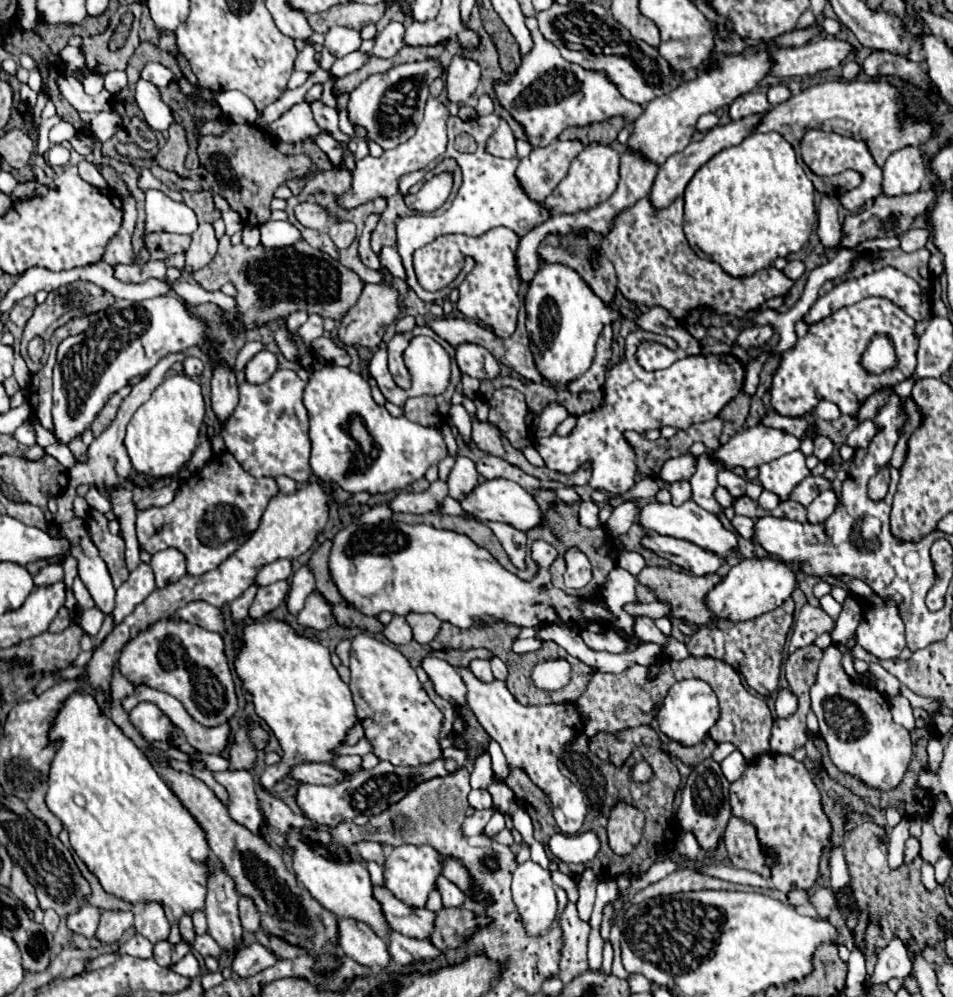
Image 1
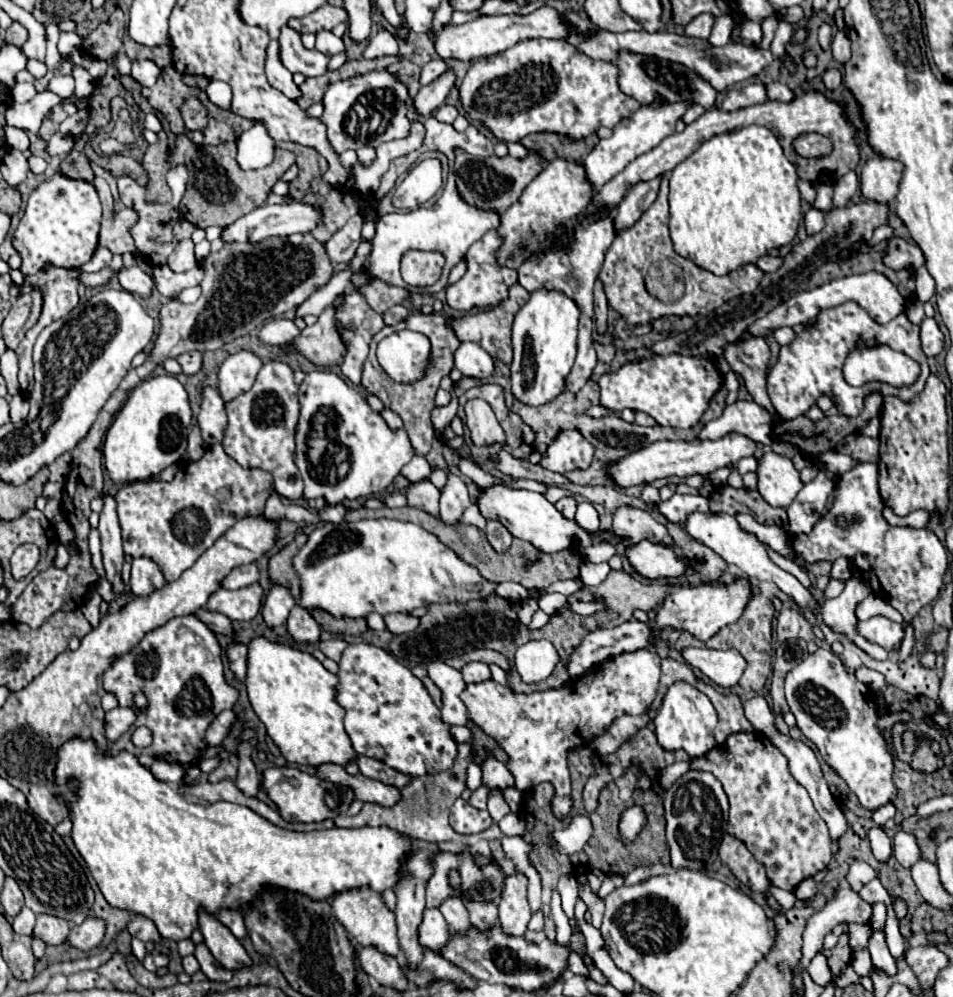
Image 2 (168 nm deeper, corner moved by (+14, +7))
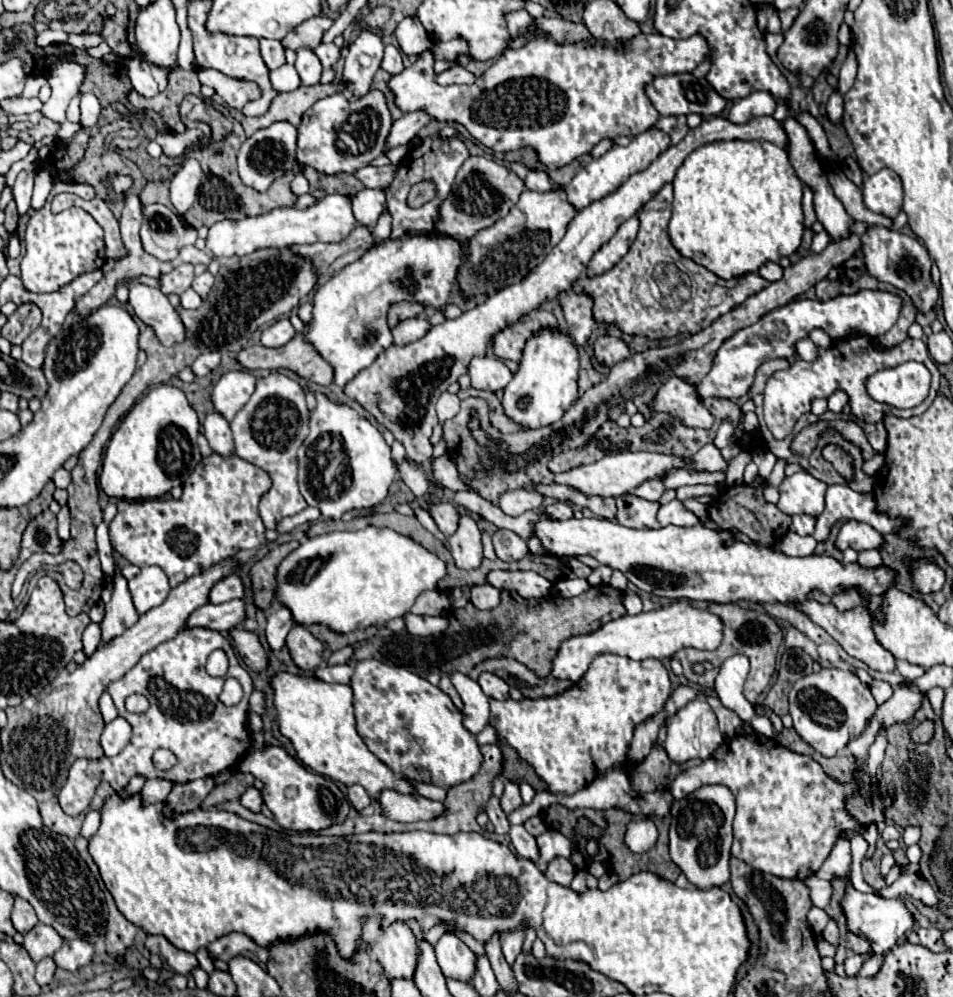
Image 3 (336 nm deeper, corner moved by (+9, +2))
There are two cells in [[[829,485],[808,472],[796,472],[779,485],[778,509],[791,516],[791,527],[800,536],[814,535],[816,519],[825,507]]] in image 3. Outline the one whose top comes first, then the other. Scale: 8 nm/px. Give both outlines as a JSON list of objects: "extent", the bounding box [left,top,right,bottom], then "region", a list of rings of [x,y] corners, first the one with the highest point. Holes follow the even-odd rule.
[{"extent":[778,472,829,516],"region":[[[796,472],[779,485],[778,509],[788,516],[807,514],[818,516],[825,507],[825,494],[829,485],[808,472]]]},{"extent":[791,514,816,536],"region":[[[807,514],[795,515],[791,517],[791,527],[800,536],[814,535],[816,519],[815,516],[808,516]]]}]

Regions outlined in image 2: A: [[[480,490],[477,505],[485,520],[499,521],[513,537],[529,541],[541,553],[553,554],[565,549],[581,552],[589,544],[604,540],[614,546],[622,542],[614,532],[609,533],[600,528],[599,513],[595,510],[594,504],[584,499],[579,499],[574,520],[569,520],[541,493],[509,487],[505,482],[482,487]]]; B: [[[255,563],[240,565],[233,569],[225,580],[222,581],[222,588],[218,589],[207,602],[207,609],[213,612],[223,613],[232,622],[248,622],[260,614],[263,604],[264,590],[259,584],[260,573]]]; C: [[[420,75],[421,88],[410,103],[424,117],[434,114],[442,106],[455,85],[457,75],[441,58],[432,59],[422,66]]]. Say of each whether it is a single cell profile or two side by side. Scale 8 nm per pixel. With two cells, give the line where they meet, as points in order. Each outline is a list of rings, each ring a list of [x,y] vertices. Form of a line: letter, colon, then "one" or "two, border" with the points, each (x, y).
A: two, border (574, 519), (589, 533), (600, 529)
B: two, border (258, 582), (235, 589), (222, 588)
C: two, border (448, 68), (435, 79), (421, 86)

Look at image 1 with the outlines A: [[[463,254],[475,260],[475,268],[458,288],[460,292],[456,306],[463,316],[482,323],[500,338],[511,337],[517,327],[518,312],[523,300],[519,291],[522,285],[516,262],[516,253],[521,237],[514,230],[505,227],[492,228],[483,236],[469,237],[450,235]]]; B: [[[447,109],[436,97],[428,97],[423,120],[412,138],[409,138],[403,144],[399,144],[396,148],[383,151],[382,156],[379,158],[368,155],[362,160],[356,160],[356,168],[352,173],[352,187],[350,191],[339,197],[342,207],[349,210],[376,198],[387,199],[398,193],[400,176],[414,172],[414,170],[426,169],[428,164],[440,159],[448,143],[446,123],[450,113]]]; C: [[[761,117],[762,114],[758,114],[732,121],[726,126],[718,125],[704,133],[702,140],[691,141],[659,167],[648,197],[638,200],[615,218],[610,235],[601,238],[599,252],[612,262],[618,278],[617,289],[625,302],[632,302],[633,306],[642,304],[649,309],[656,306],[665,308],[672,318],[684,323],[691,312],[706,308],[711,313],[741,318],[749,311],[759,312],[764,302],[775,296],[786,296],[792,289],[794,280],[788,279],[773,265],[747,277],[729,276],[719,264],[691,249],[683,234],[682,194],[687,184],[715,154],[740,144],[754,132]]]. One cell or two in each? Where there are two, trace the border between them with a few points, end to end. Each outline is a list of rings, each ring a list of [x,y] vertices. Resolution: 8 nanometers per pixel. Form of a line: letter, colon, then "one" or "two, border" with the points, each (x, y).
A: one
B: one
C: two, border (681, 196), (678, 195), (666, 207), (660, 209), (656, 209), (648, 201), (648, 197)

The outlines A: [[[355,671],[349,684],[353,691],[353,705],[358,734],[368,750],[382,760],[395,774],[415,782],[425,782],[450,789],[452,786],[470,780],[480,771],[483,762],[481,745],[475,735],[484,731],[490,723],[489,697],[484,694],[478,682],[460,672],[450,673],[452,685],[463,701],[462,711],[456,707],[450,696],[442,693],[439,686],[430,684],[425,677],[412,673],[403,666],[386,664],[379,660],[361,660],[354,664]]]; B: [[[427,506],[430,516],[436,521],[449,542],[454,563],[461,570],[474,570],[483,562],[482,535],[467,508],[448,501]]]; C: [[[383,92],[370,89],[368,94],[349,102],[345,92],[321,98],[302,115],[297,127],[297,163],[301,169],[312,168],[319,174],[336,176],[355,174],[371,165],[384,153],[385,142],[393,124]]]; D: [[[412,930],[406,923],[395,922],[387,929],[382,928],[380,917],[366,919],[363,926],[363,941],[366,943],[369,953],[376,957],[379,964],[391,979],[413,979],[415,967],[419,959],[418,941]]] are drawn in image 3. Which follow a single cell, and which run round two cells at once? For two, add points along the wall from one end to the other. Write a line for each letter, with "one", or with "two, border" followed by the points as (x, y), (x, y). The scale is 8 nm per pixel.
A: two, border (461, 711), (463, 725), (475, 734)
B: two, border (457, 505), (458, 525), (454, 532), (447, 537)
C: one
D: one

